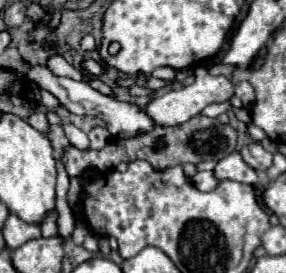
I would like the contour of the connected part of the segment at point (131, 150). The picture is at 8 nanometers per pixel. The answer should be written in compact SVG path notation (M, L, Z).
M196 115L190 121L176 125L176 127L156 127L152 133L132 137L132 139L114 139L100 151L80 151L76 147L66 147L62 161L66 165L66 172L70 177L80 177L86 167L96 167L98 171L110 171L116 165L130 163L136 159L144 159L156 169L166 169L172 165L184 165L184 163L200 163L208 159L220 161L222 157L228 157L236 149L236 131L230 125L222 125L218 119Z

